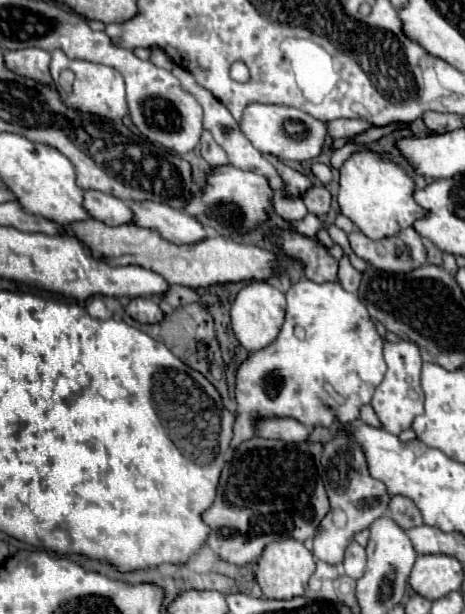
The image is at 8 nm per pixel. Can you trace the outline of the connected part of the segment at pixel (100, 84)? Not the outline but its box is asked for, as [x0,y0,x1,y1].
[50,49,128,119]

